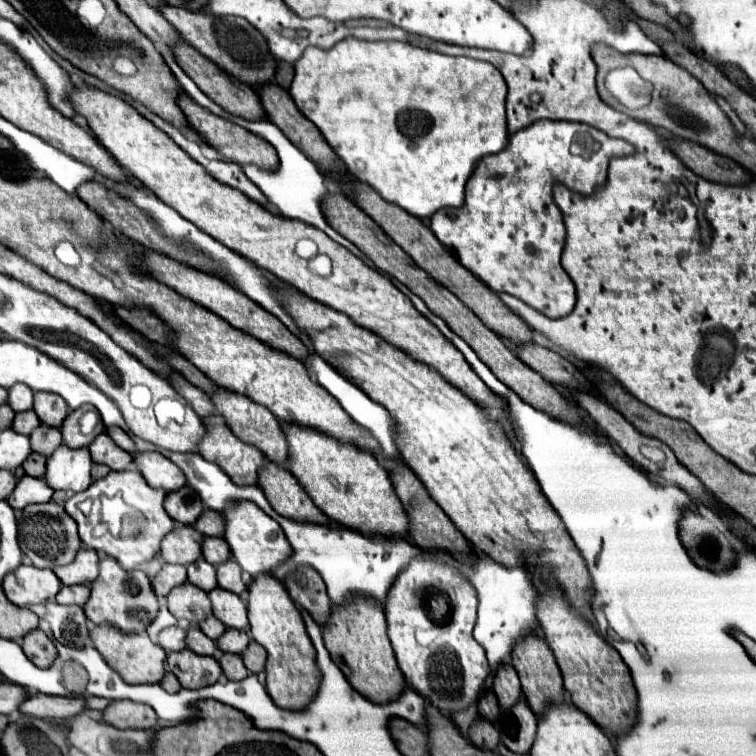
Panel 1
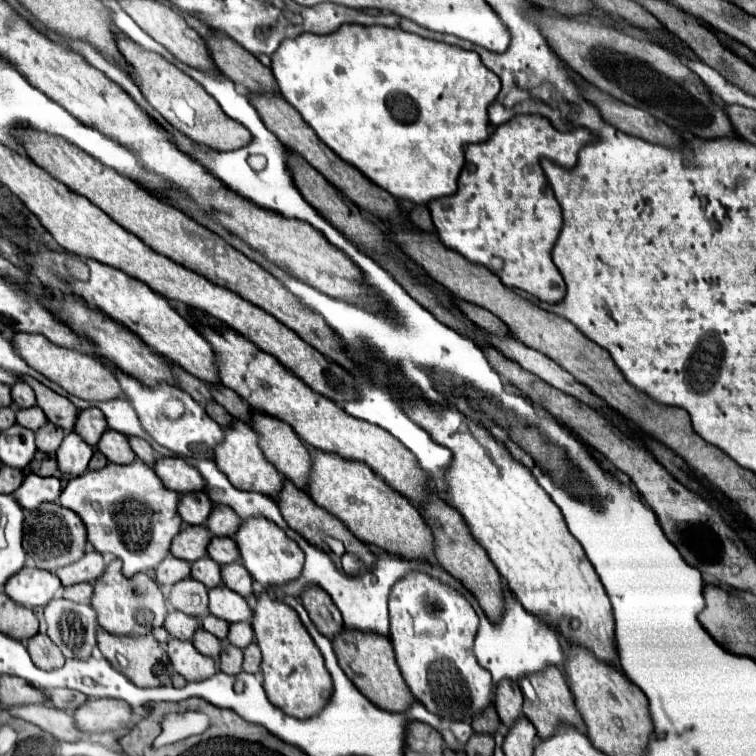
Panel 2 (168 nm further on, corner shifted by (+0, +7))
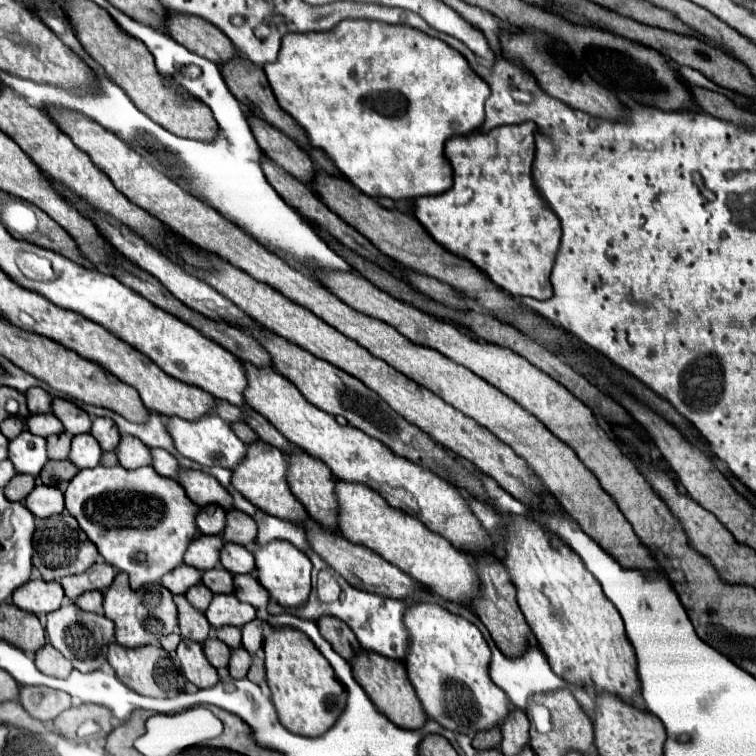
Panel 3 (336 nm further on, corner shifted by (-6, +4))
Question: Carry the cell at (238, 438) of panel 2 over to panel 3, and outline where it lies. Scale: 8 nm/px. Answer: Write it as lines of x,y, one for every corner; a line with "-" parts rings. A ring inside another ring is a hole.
260,441
260,443
248,445
248,455
244,457
244,463
240,463
240,467
236,467
232,473
232,485
260,511
266,511
268,515
274,515
278,519
286,519
290,523
302,525
308,519
308,513
290,491
290,485
286,481
286,469
288,469
286,455
280,449

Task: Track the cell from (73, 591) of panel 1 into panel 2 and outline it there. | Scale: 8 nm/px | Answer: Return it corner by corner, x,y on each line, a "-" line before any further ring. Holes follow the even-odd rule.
82,582
82,584
74,584
74,586
66,586
62,598
72,600
72,602
82,602
82,604
90,604
92,598
92,584

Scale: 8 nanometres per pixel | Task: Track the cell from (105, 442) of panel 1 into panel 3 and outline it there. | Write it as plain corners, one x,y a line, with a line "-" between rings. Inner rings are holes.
122,435
116,455
124,469
138,469
138,467
146,467
152,463
150,449
140,439
136,439
132,435

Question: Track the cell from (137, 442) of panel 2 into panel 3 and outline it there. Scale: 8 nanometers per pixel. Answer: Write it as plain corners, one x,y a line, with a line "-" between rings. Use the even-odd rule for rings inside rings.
152,449
152,467
162,477
170,477
170,479
176,479
178,477
178,471
180,471
180,465
178,465
176,457
172,457
164,449

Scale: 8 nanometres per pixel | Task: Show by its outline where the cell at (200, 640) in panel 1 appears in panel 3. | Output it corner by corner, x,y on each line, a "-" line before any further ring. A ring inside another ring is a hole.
208,639
204,643
204,653
208,657
208,661
218,669
218,673
222,677
226,677
226,669
228,669
228,659
230,659
230,649
228,645
220,643
220,639

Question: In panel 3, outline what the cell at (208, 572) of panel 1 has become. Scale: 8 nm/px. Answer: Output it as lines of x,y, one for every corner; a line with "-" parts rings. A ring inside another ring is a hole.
224,567
204,571
202,583
212,591
212,593
232,593
234,583
232,583
232,573
226,571

